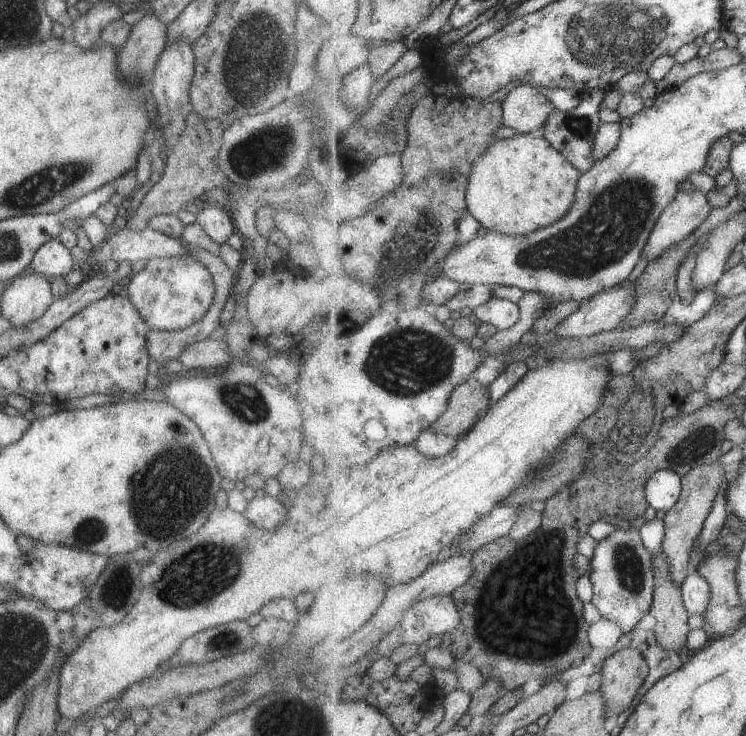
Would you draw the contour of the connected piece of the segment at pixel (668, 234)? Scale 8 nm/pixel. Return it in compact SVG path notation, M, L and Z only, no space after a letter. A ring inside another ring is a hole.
M693 187L691 192L681 190L673 204L661 214L649 237L644 250L648 263L657 260L667 248L689 238L703 222L707 222L713 209L708 194L699 188Z

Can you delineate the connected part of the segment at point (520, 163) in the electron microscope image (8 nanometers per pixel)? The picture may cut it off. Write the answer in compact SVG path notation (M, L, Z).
M541 133L497 139L473 162L467 182L469 213L489 231L523 237L569 214L582 173Z

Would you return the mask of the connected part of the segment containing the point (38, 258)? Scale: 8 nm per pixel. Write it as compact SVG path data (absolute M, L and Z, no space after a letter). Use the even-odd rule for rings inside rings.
M49 239L44 242L35 251L29 265L36 273L58 278L65 276L75 266L69 249L57 239Z

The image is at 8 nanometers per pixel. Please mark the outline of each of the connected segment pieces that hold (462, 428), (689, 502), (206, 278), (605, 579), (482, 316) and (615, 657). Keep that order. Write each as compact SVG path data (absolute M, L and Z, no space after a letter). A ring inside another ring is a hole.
M474 381L459 385L452 394L445 414L430 426L435 434L461 437L489 412L489 386Z
M719 460L713 462L713 464L694 468L683 477L681 498L675 503L675 506L671 507L671 510L665 512L666 533L662 550L665 550L665 554L668 555L669 570L672 571L673 582L677 582L677 586L681 586L693 571L689 562L689 553L695 542L694 540L701 534L709 514L713 512L713 502L715 496L717 496L717 491L727 484L725 473L727 473L727 470L723 468L723 464Z
M189 254L177 258L150 258L145 267L126 282L126 296L145 321L148 330L175 332L189 328L211 308L215 292L208 268Z
M618 527L611 536L598 542L590 558L591 580L595 596L592 600L600 610L600 617L616 622L624 633L635 630L643 616L651 614L656 589L652 554L645 548L638 530Z
M493 297L487 304L482 304L474 309L473 316L481 323L494 324L498 330L505 330L519 322L521 309L518 304L510 300L499 300Z
M629 647L612 653L604 662L601 673L603 674L603 684L600 691L605 696L605 711L608 712L608 716L619 716L632 705L633 700L643 688L650 670L643 652Z

